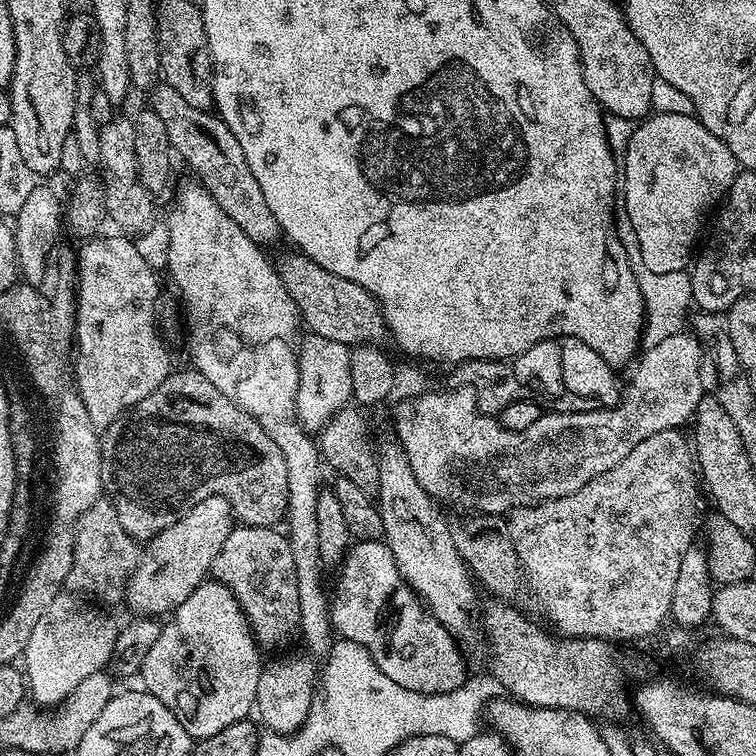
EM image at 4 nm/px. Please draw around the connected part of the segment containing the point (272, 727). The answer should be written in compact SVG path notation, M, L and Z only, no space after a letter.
M300 652L275 655L278 657L261 667L255 711L271 733L292 735L296 732L316 699L318 666L315 666L315 659L309 653Z

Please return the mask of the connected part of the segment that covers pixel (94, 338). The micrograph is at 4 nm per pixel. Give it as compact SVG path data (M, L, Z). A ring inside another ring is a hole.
M95 237L78 252L78 287L76 288L76 384L74 390L86 406L86 414L97 429L103 430L122 413L134 407L146 394L154 394L169 379L172 356L156 333L156 303L160 300L160 284L156 272L140 253L139 243L126 237Z

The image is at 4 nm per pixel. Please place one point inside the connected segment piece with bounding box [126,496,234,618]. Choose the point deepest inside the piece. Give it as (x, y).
(173, 563)

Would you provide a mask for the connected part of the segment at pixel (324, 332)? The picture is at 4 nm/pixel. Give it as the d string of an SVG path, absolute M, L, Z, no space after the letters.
M292 250L289 256L278 260L278 271L282 286L294 298L300 311L303 327L313 336L330 338L333 342L342 342L349 346L380 344L389 335L388 325L384 323L384 309L358 282L338 278L322 266L318 266L310 257Z

